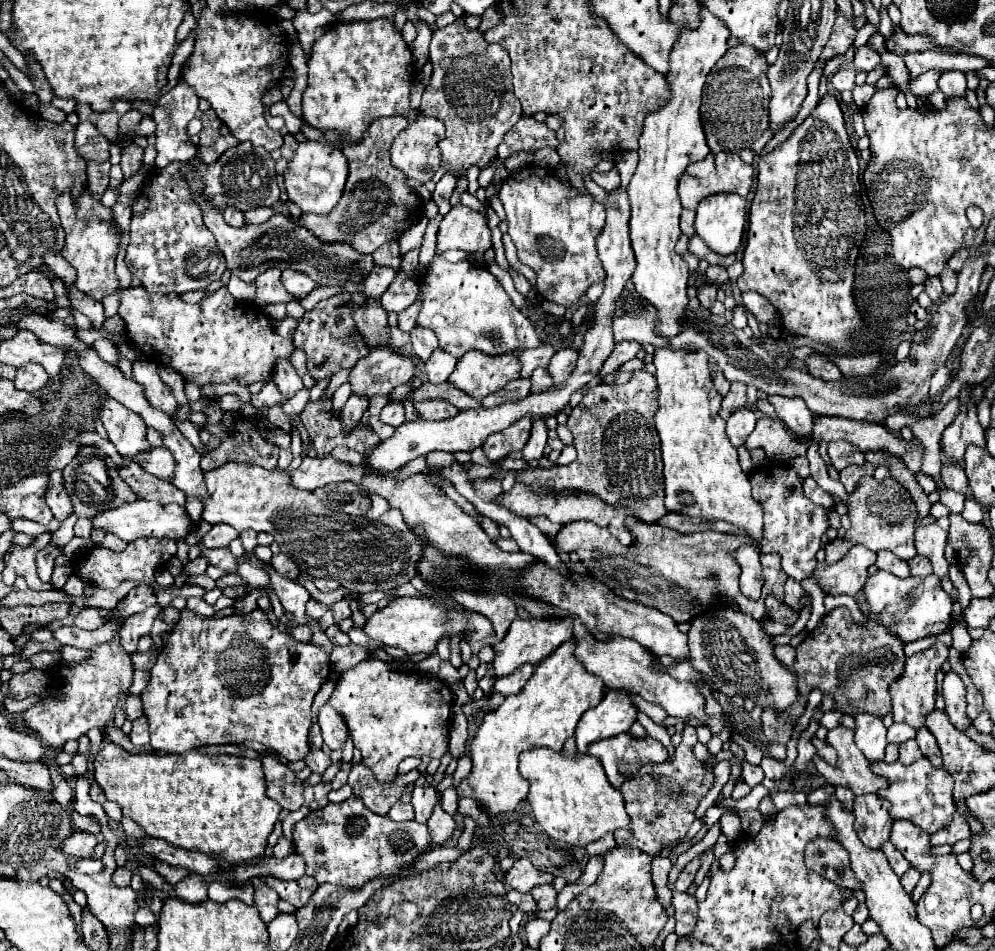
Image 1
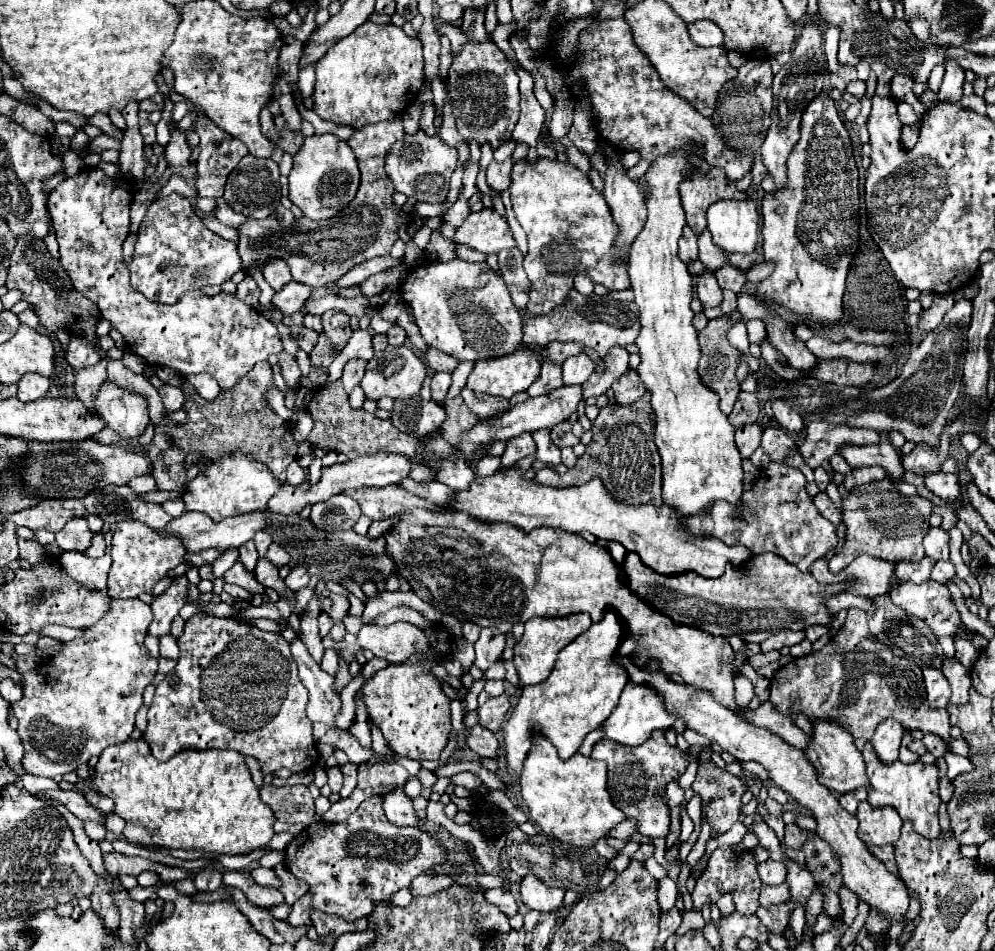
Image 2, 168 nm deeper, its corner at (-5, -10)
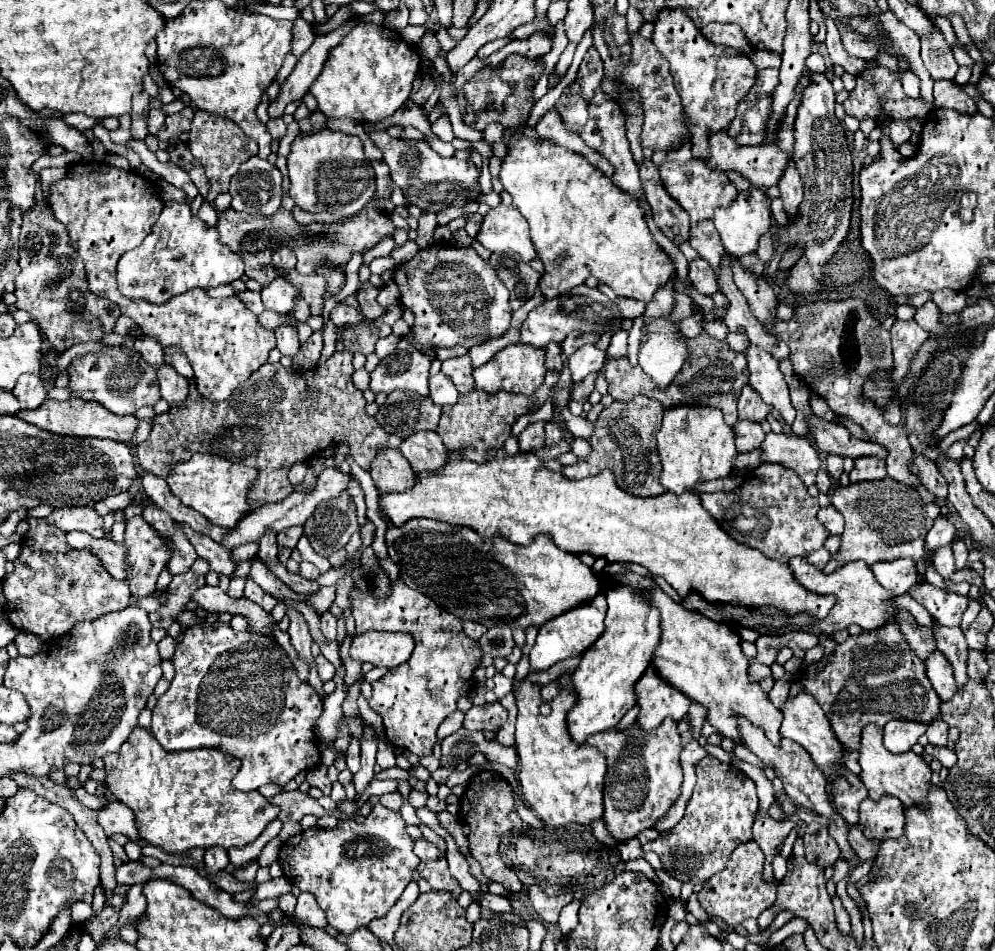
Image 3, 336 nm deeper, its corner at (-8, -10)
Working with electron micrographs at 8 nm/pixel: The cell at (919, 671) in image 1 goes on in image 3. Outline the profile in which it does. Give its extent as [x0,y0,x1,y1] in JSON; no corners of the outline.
[926,652,956,700]

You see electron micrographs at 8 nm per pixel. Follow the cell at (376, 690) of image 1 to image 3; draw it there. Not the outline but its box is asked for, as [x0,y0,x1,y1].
[352,582,482,756]

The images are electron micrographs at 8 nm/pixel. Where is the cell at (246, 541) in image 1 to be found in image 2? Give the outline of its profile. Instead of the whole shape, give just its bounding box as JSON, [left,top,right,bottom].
[255,532,273,556]

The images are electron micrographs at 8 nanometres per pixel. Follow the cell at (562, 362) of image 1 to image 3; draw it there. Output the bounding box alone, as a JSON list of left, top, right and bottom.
[568,344,604,382]

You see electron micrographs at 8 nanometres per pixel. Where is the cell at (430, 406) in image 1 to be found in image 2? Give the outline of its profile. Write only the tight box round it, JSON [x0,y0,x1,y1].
[389,396,447,438]

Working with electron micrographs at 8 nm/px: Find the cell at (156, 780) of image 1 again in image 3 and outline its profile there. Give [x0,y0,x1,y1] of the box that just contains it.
[102,728,278,854]

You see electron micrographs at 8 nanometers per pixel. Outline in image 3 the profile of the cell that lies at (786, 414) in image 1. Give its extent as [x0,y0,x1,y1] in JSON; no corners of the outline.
[746,346,796,424]

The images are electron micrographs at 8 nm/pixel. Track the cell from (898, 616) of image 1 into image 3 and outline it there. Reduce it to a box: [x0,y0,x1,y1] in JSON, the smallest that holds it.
[908,582,968,626]

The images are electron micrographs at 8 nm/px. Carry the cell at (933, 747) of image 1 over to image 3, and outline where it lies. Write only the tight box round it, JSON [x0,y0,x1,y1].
[926,718,948,746]

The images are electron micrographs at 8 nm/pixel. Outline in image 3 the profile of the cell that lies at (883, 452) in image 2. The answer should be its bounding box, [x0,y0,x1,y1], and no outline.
[810,416,888,460]

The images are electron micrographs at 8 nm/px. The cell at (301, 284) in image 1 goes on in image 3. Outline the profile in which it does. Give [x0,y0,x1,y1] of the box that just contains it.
[262,278,300,314]

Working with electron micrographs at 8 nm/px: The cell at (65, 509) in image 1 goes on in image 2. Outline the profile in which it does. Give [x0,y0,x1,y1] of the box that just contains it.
[55,516,93,552]

